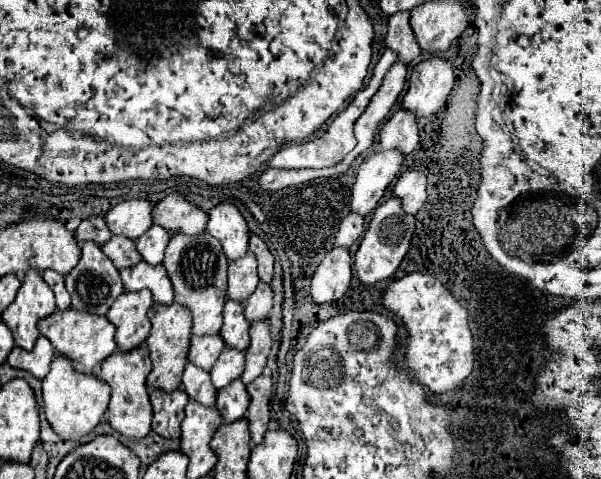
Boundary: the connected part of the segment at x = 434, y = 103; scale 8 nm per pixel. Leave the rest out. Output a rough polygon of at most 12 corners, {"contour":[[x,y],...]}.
{"contour":[[440,56],[414,66],[402,108],[416,118],[446,104],[452,64]]}

